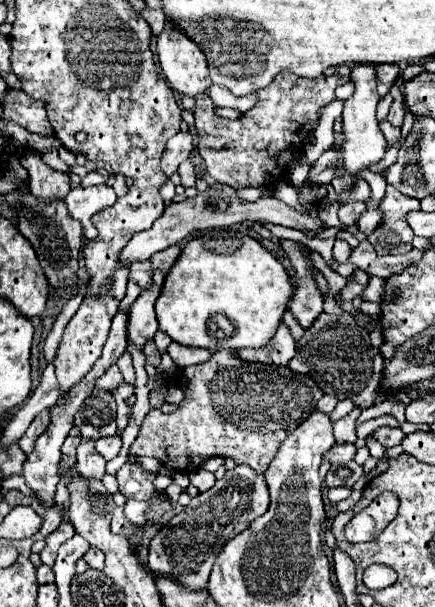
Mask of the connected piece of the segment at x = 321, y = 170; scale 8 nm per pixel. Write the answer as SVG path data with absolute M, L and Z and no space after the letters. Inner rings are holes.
M326 150L312 166L310 166L310 172L308 172L308 178L306 178L306 184L310 188L318 186L318 184L324 184L324 182L330 182L334 178L334 168L340 166L340 156L336 150Z

